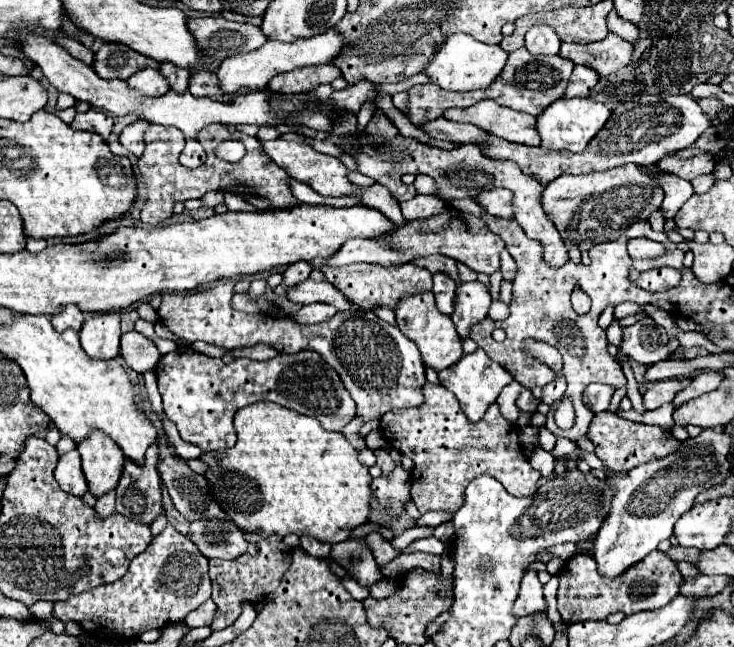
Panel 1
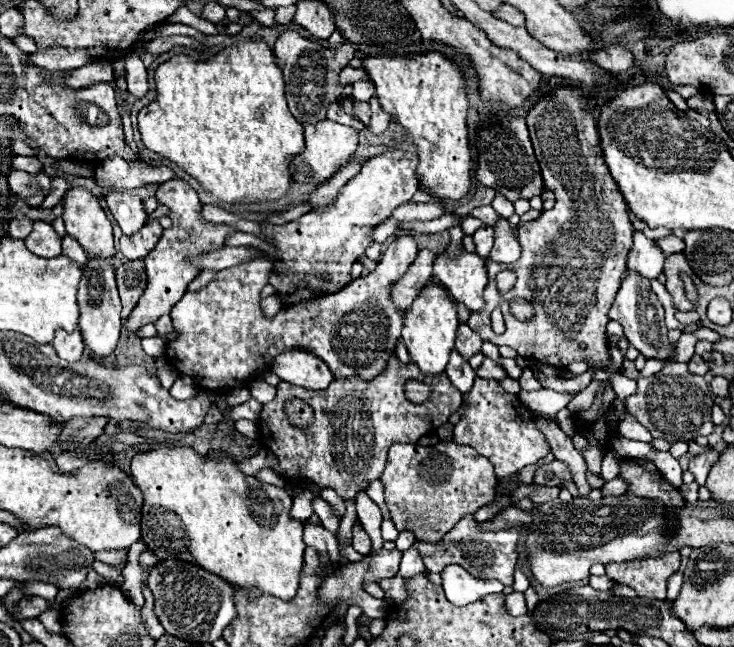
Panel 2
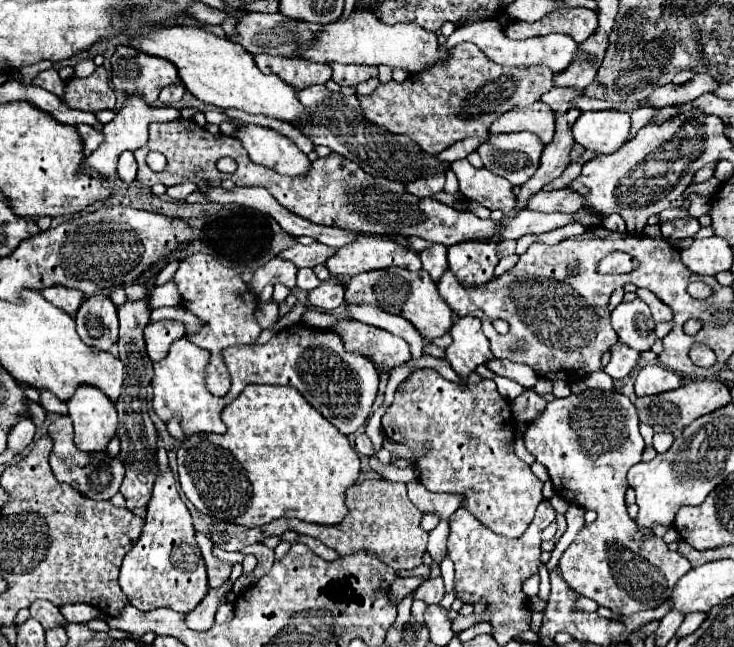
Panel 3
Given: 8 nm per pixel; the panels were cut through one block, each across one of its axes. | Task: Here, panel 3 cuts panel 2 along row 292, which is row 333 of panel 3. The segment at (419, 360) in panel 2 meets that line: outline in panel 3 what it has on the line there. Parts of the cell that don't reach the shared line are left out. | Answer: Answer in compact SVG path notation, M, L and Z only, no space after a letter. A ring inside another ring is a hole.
M386 268L380 272L364 272L360 276L354 276L354 278L350 278L350 284L346 288L346 302L376 304L390 314L398 314L398 316L406 318L408 322L412 322L412 326L428 342L450 332L450 328L454 324L454 312L444 302L436 284L432 284L432 278L424 270L410 272L404 268Z

